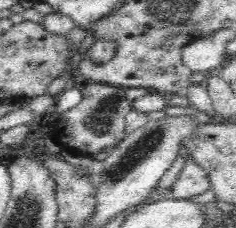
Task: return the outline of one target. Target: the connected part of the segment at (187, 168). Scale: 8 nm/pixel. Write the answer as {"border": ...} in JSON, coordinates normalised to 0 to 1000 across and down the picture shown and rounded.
{"border":[[[814,697],[788,706],[720,820],[729,873],[801,877],[890,829],[873,750]]]}

